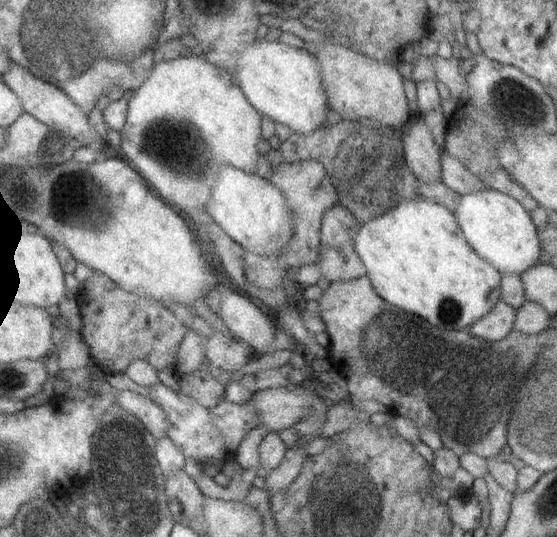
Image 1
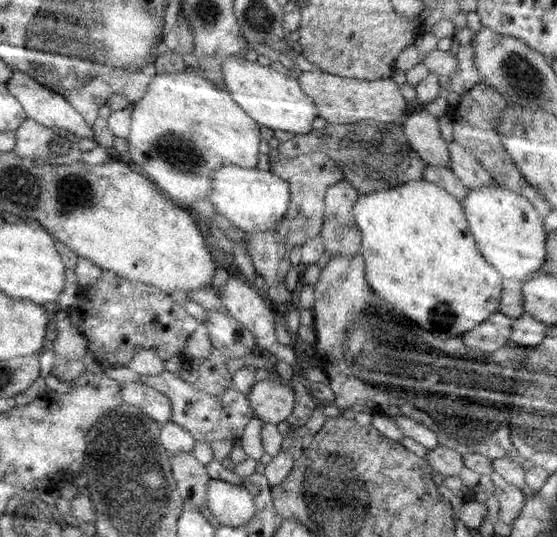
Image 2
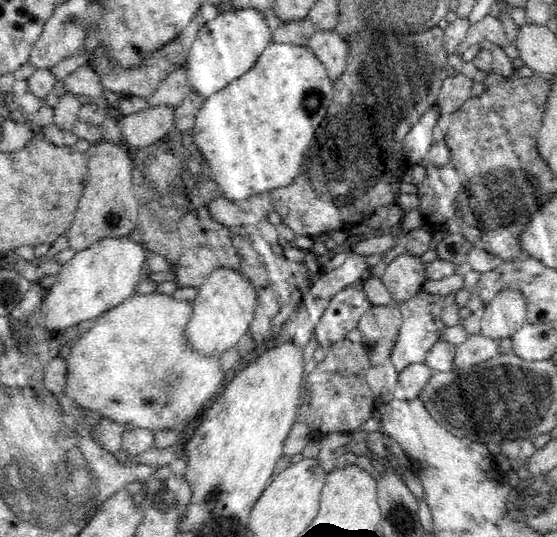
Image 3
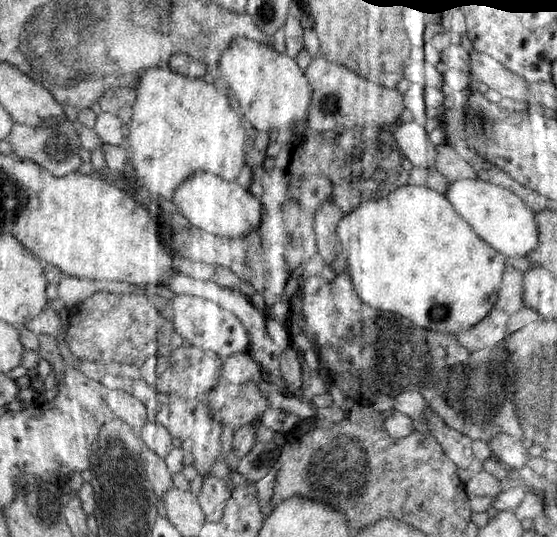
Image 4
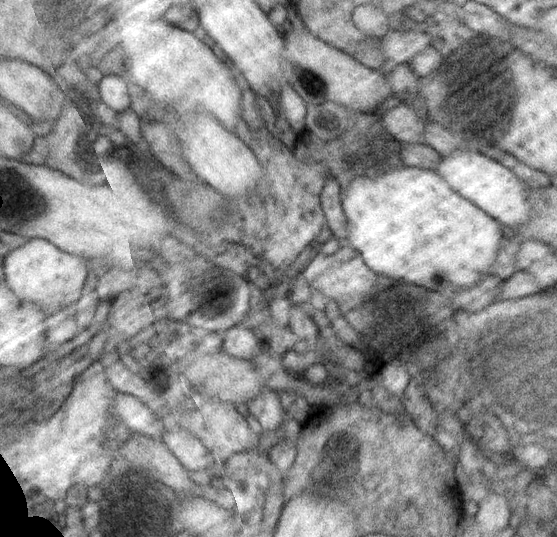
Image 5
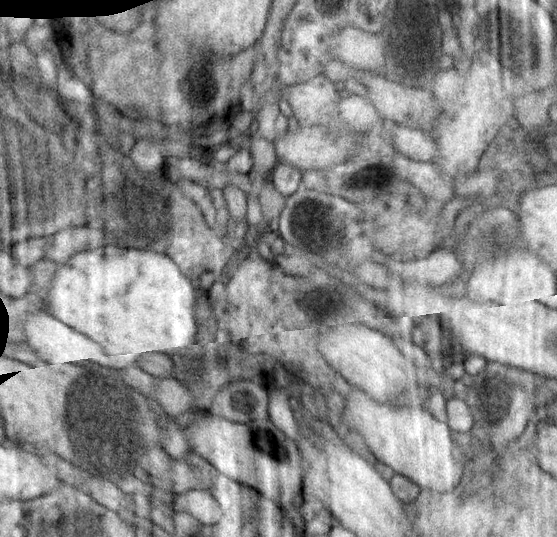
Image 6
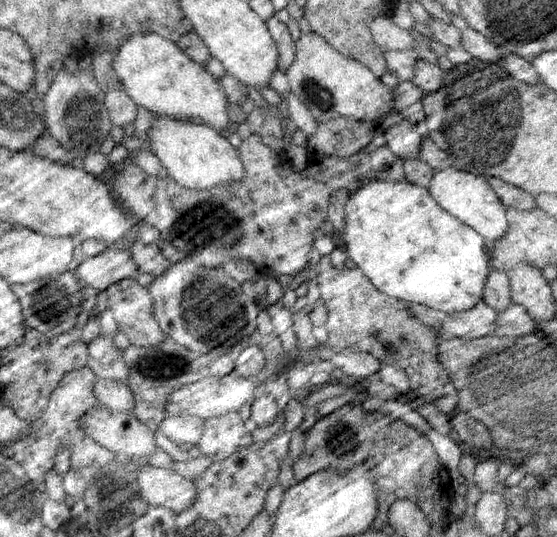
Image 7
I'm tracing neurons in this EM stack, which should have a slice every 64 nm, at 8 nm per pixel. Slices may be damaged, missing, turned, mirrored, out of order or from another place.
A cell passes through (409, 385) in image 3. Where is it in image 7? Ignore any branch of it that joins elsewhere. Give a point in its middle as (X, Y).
(113, 394)

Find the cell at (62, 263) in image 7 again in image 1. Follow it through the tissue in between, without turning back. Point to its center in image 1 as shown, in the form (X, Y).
(26, 270)

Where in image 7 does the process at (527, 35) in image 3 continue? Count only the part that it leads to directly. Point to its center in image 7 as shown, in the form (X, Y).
(490, 515)

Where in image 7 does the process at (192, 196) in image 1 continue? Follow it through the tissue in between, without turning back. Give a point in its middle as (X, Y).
(159, 77)

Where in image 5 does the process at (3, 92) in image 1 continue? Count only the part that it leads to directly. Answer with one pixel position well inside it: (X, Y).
(11, 138)

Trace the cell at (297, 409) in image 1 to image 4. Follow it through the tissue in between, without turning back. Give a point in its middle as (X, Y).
(237, 406)

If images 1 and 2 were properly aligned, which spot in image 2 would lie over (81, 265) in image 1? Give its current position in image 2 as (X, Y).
(84, 261)

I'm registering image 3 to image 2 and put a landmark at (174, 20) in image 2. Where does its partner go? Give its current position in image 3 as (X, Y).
(11, 372)

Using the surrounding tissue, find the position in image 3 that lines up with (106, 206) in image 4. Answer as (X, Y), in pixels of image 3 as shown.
(219, 435)

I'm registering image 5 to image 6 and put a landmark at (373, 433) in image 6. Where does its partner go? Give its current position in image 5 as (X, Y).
(212, 74)

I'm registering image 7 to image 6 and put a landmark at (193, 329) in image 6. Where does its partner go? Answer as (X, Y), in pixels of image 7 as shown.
(351, 214)

